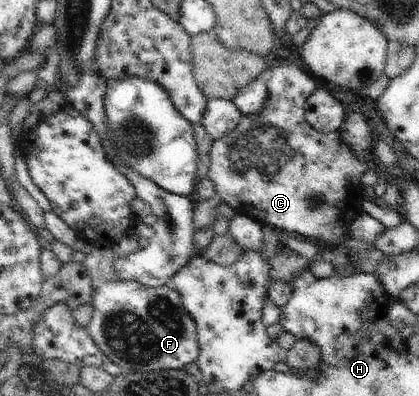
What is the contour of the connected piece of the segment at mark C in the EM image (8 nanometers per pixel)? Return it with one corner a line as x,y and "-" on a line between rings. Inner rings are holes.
281,64
266,75
269,99
258,116
242,116
236,130
214,140
211,148
211,166
207,178
215,183
217,195
237,216
253,218
262,226
271,225
305,239
315,239
335,247
348,237
348,231
362,212
365,202
362,176
368,164
354,154
354,150
342,141
339,131
321,133
314,130
304,118
307,98
317,88
315,78
299,64

